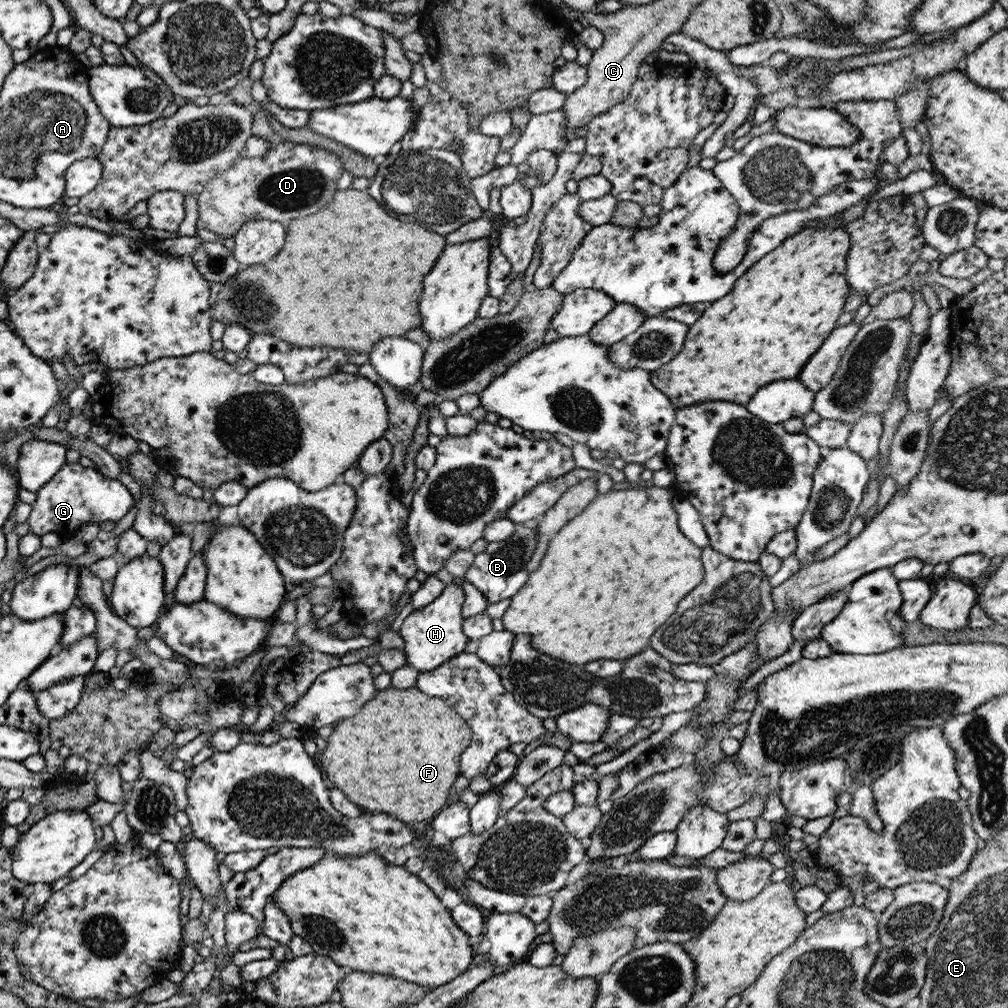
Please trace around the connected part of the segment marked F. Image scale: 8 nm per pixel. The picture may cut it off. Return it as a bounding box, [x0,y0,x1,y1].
[322,688,472,822]

